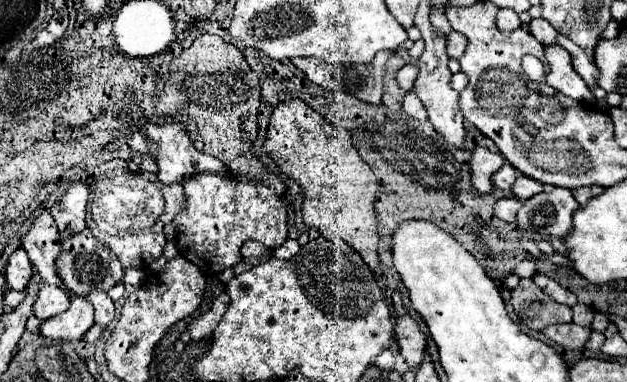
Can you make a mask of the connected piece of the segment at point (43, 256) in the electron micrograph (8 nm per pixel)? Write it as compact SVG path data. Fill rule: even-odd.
M45 210L39 218L31 222L29 232L21 236L21 248L29 254L45 284L63 286L61 278L55 274L55 260L61 252L61 246L59 246L57 226L49 210Z

